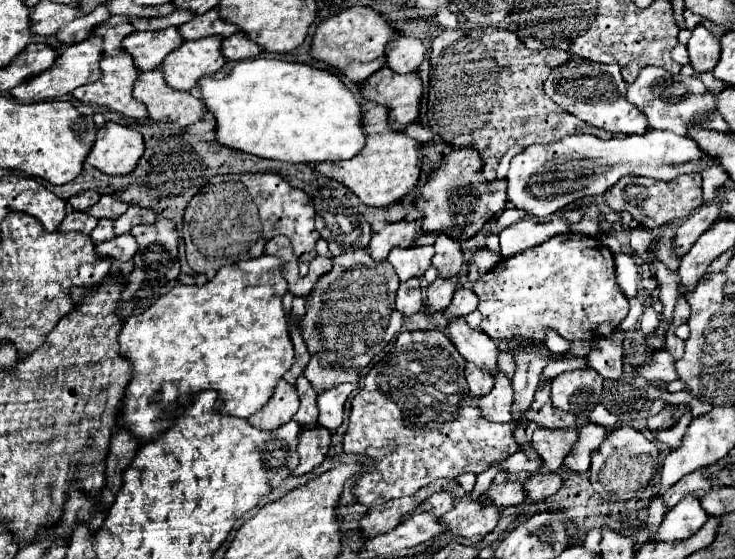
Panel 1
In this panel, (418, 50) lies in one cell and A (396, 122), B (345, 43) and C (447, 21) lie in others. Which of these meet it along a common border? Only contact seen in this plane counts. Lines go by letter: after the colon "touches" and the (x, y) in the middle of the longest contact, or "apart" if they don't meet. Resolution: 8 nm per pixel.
A: touches (399, 73)
B: touches (385, 48)
C: apart

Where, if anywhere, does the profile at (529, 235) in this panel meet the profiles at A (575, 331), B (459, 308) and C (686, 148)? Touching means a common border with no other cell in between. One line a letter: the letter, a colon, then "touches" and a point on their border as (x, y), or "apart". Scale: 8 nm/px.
A: touches (535, 245)
B: apart
C: touches (543, 219)

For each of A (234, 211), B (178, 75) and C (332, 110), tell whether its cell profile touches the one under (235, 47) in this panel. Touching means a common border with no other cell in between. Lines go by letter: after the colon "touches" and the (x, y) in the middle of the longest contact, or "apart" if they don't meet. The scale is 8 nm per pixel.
A: apart
B: touches (221, 51)
C: touches (247, 59)

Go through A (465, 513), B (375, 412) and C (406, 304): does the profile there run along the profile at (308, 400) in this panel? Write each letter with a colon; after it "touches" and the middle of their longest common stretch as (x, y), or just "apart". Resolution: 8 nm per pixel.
A: apart
B: apart
C: apart

